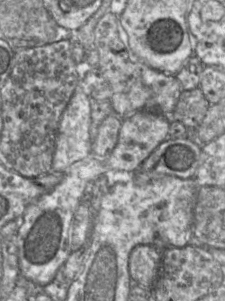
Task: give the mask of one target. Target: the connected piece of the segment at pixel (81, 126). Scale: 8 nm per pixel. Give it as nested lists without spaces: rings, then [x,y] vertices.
[[[80,79],[60,121],[51,172],[65,173],[72,165],[92,155],[90,138],[91,112],[88,86]]]

